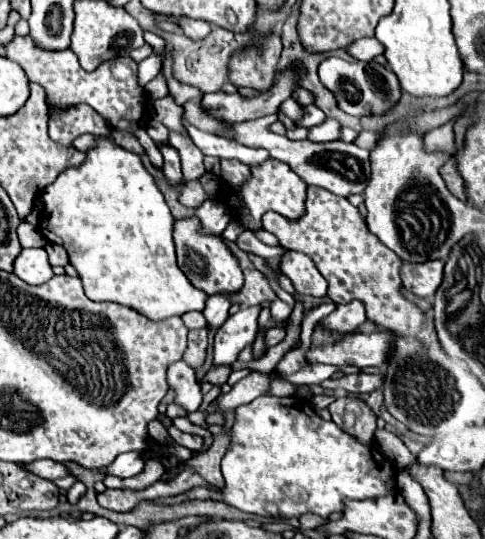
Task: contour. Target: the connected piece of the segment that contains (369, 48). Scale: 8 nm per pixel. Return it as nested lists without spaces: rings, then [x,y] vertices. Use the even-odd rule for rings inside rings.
[[[371,37],[371,39],[359,39],[359,41],[349,45],[349,53],[355,59],[359,59],[359,61],[371,61],[373,57],[383,53],[383,47],[381,47],[381,43],[375,37]]]

